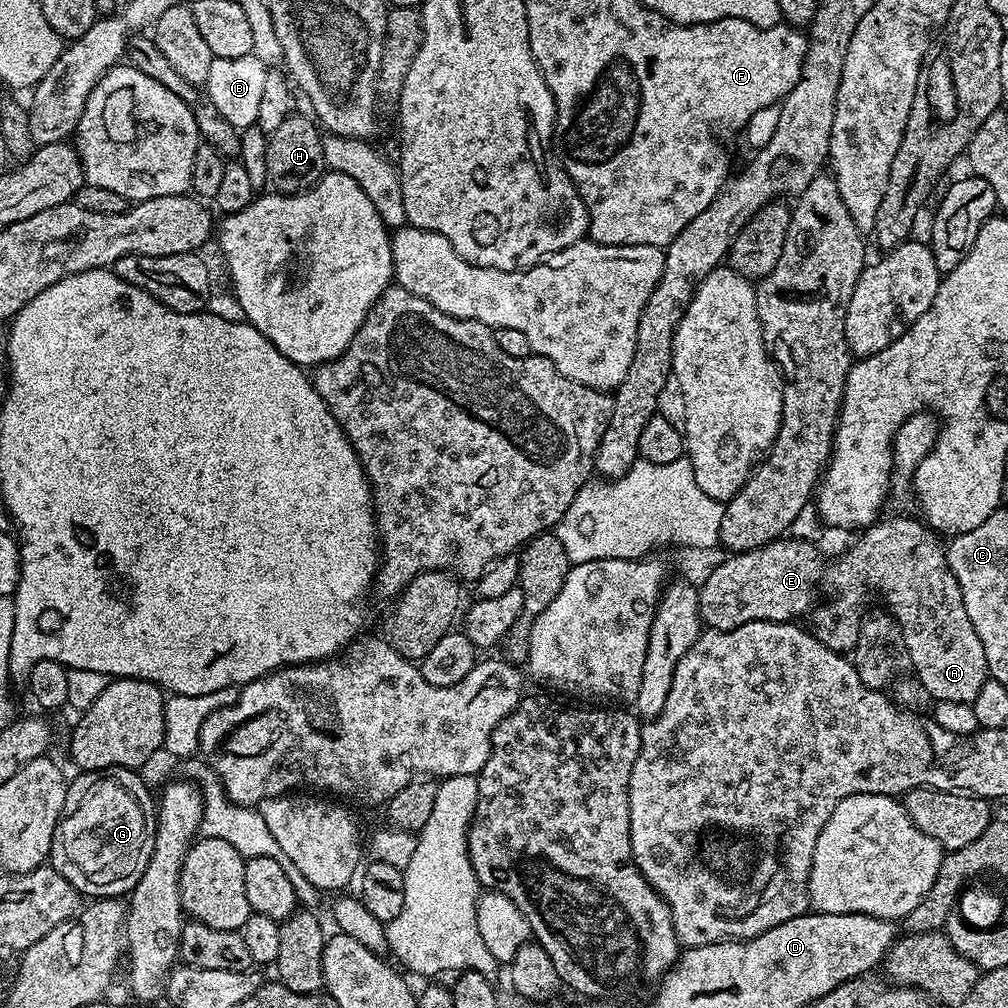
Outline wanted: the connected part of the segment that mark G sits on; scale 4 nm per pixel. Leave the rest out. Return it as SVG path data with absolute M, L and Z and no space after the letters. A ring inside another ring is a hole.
M99 768L96 772L81 771L80 776L71 777L68 789L66 790L66 802L56 826L56 839L52 841L53 853L60 852L61 864L58 864L58 870L70 886L74 886L80 891L81 897L84 898L124 898L133 892L139 879L142 878L143 871L150 862L151 854L155 850L155 832L157 819L157 801L148 793L148 788L144 785L144 780L140 777L139 771L131 768Z

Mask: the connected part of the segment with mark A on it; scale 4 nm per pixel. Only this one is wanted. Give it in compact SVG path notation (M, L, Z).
M908 516L884 519L880 518L876 523L869 524L833 564L831 561L825 567L822 573L822 592L828 597L825 600L823 597L811 609L810 631L818 638L818 642L822 642L830 650L841 654L851 653L860 637L862 613L865 611L864 588L868 592L877 592L884 599L883 607L895 618L902 630L904 645L910 654L912 672L919 687L925 693L928 691L933 701L972 705L974 698L978 698L978 690L982 690L982 686L990 679L990 673L986 650L982 650L982 638L978 638L978 630L974 630L974 622L970 622L970 614L966 614L958 578L954 578L954 574L948 570L945 545L941 537L919 519L911 520Z

